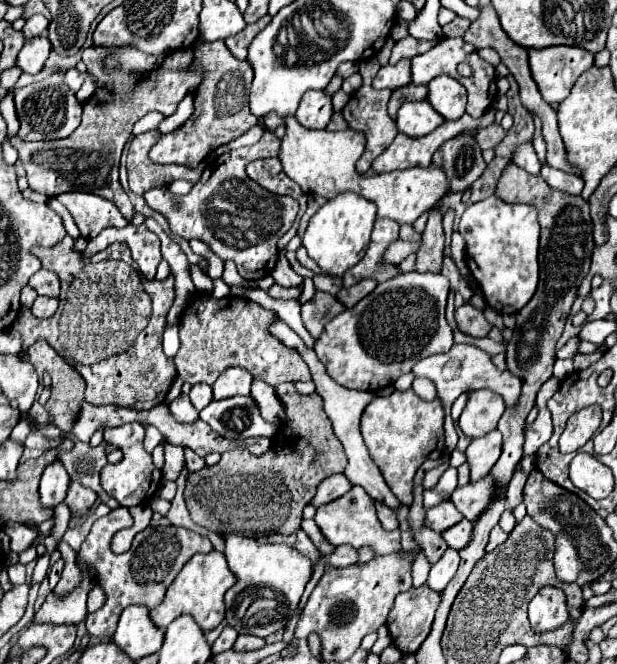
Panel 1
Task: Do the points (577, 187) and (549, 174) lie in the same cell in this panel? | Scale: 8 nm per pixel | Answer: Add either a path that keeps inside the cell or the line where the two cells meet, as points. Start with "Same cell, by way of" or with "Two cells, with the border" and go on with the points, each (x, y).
Same cell, by way of (563, 185)

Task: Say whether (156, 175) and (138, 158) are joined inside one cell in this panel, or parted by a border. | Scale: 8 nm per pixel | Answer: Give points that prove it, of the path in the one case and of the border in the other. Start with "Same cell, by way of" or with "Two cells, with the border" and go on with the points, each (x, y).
Same cell, by way of (143, 169)

